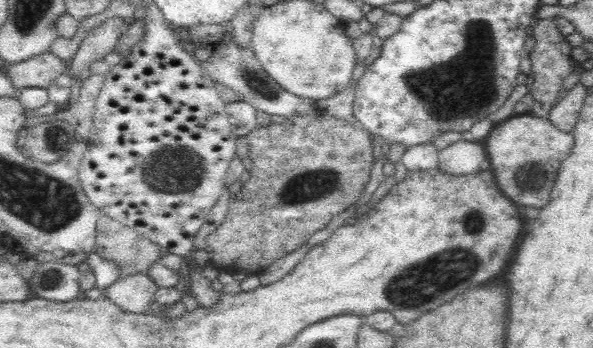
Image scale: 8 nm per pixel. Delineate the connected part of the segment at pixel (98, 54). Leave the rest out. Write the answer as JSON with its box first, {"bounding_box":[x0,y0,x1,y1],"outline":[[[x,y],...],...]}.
{"bounding_box":[69,20,127,82],"outline":[[[109,20],[105,24],[101,24],[99,28],[95,28],[83,42],[79,52],[69,60],[69,76],[79,82],[85,82],[93,72],[91,72],[91,64],[99,62],[99,60],[109,60],[111,56],[115,56],[115,46],[119,42],[119,38],[127,32],[127,24],[125,20]]]}

